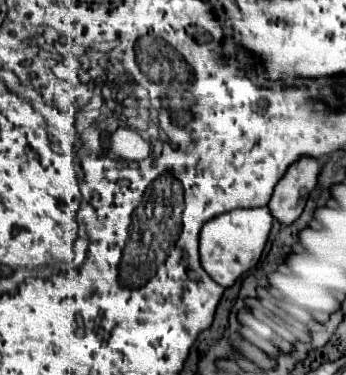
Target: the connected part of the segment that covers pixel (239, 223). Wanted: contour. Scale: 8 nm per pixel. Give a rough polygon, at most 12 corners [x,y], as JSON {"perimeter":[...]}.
{"perimeter":[[268,205],[212,217],[200,263],[222,287],[254,267],[272,229]]}

